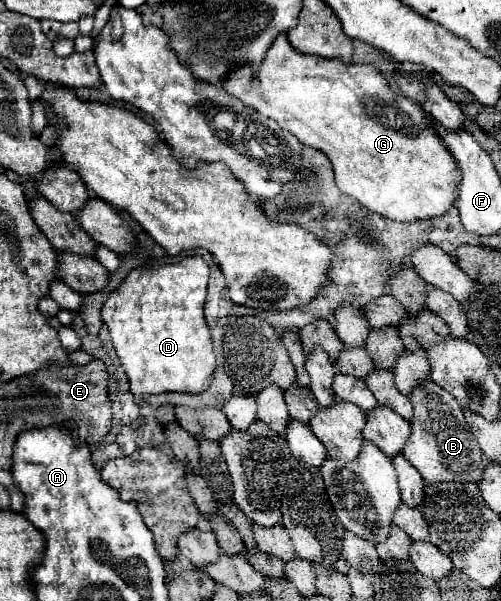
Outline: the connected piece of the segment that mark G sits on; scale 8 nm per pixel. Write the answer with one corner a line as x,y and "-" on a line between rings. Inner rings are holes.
280,34
270,46
260,70
256,74
250,68
234,70
224,80
224,90
252,106
262,116
276,120
280,128
292,132
302,144
322,150
334,166
338,188
372,212
396,222
412,222
418,218
440,216
456,202
454,190
456,182
460,180
460,172
452,154
440,142
440,138
432,134
432,126
424,118
422,106
406,96
394,94
388,88
384,74
374,66
344,64
338,62
338,58
328,60
300,54
288,44
286,34
-
254,76
260,80
260,86
250,84

